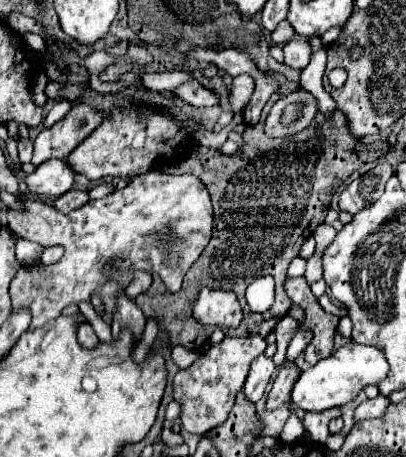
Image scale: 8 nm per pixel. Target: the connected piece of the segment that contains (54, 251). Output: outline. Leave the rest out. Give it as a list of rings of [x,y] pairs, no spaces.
[[[59,245],[47,247],[47,249],[43,251],[43,255],[41,255],[41,263],[43,263],[43,265],[53,265],[53,263],[57,263],[61,257],[63,257],[63,247],[59,247]]]

